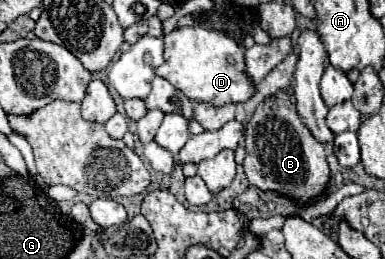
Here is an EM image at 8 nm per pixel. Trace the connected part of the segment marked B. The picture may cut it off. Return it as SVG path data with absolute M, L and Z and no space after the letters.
M267 97L259 103L245 131L245 151L245 175L259 191L275 191L303 207L311 207L327 197L331 177L327 149L309 133L297 111L287 107L281 99Z

